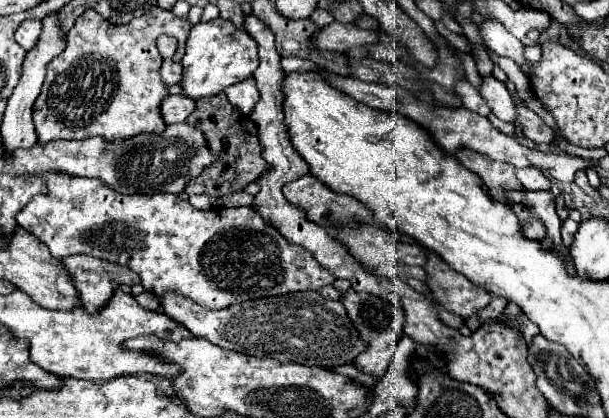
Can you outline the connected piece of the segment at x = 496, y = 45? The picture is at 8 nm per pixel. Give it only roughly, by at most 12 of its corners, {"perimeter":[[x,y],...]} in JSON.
{"perimeter":[[485,19],[479,27],[487,49],[515,59],[529,75],[523,43],[501,23]]}

